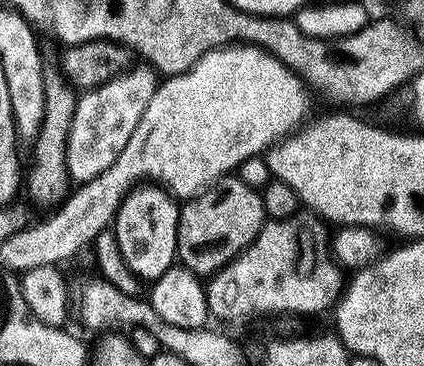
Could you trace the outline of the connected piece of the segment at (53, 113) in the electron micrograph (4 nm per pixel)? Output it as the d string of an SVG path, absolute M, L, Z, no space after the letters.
M48 70L46 72L45 121L41 125L41 133L37 136L33 144L35 156L31 159L31 172L29 172L28 175L26 172L25 175L25 195L28 195L37 206L51 207L50 209L62 207L73 191L73 180L67 168L67 146L69 145L69 137L71 136L73 117L75 116L75 110L79 104L76 88L72 87L70 82L68 82L58 70L56 71L57 72Z

